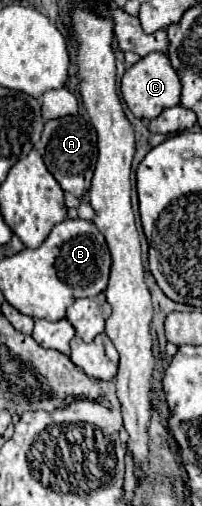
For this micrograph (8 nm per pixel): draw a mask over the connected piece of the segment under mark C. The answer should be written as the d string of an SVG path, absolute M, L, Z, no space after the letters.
M152 52L150 56L142 58L138 64L130 66L122 76L122 98L126 100L128 108L136 118L152 120L162 114L162 110L180 104L182 84L176 70L170 64L170 58L162 52Z

